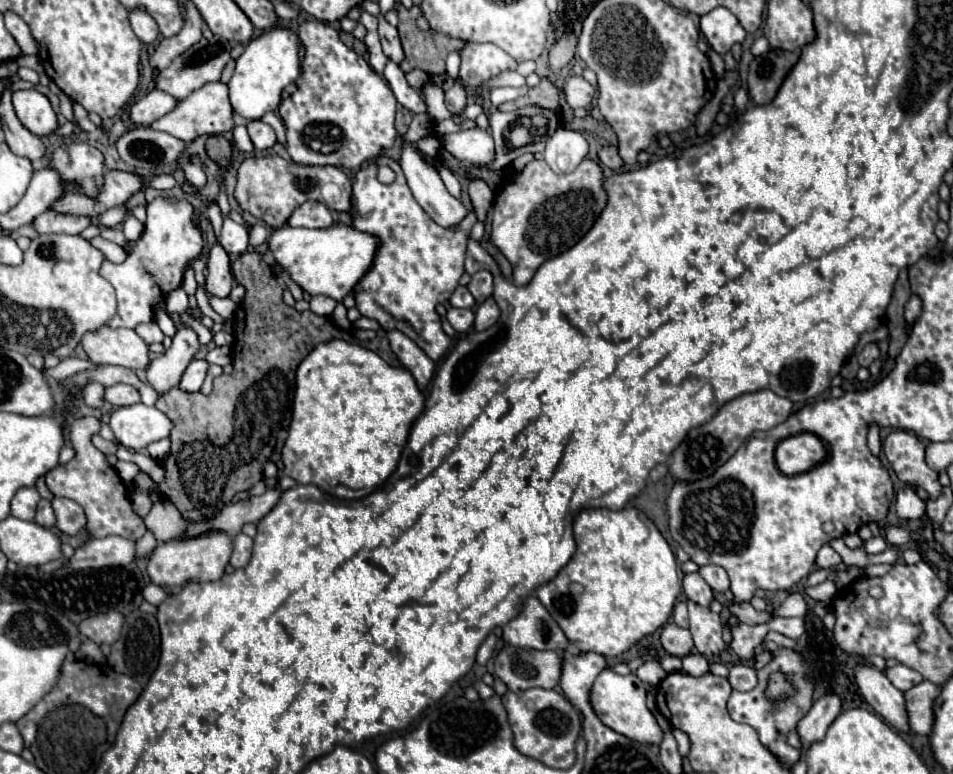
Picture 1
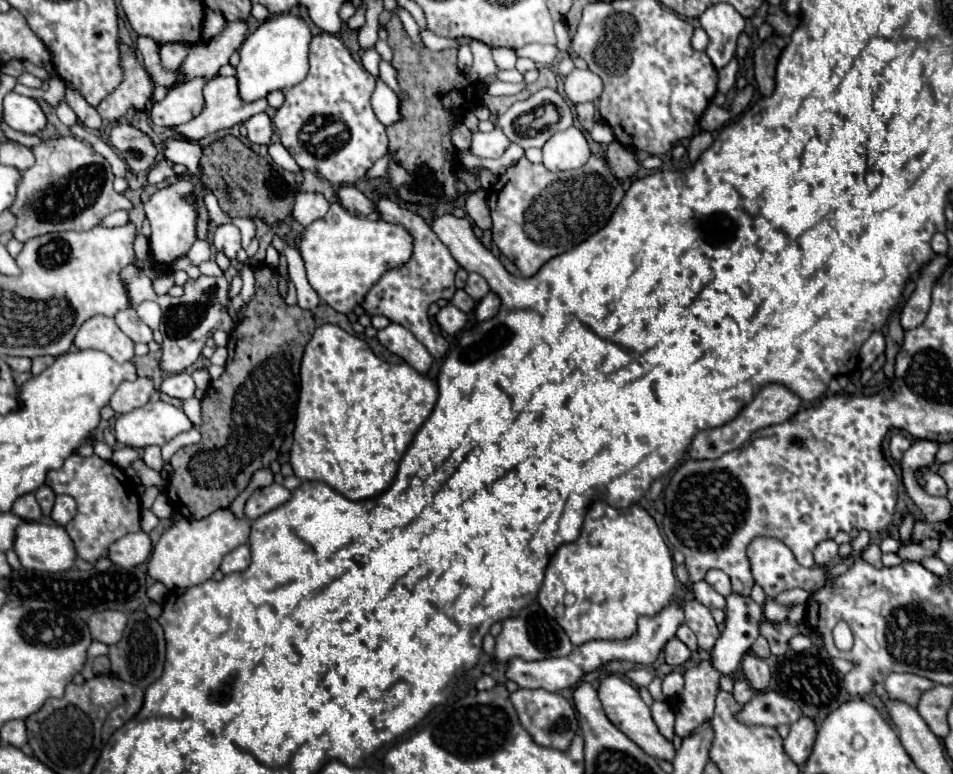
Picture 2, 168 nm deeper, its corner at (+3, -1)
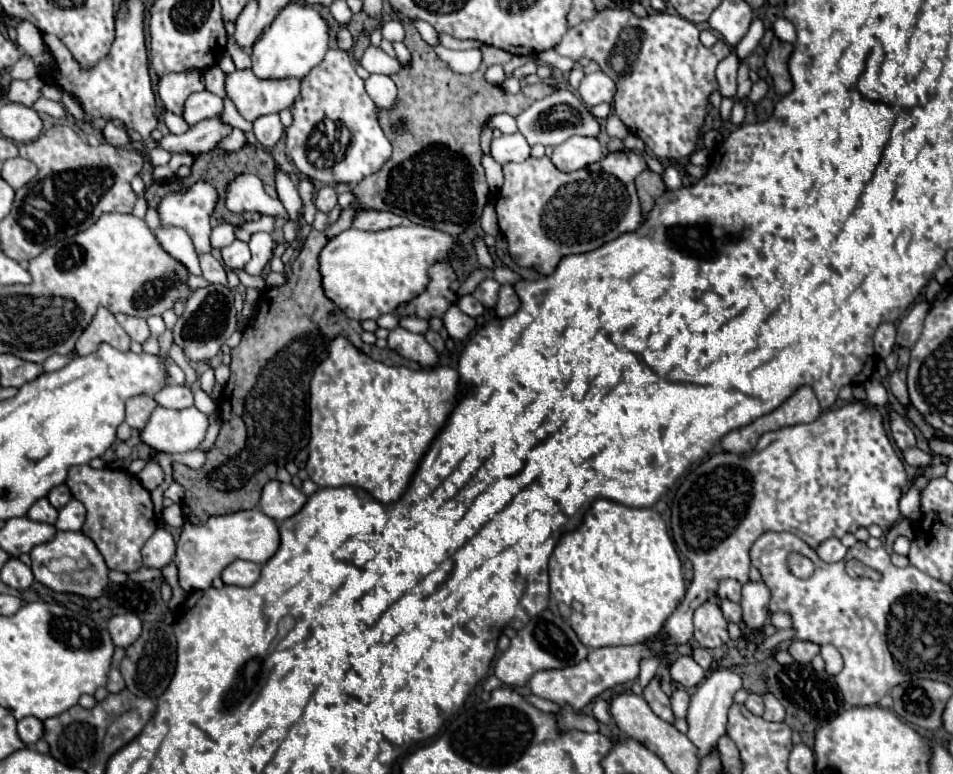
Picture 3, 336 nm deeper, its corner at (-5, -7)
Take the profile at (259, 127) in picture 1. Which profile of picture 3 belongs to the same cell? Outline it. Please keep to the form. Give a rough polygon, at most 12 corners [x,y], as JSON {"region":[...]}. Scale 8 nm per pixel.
{"region":[[278,114],[260,116],[254,134],[266,148],[278,144],[284,126]]}

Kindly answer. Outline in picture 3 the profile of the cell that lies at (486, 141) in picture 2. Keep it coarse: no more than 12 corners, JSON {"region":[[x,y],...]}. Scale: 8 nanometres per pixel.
{"region":[[520,132],[502,134],[490,144],[498,164],[522,162],[530,146]]}

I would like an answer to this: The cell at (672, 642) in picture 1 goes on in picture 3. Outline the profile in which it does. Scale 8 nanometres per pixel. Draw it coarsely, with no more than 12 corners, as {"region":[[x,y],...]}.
{"region":[[692,656],[670,666],[672,680],[694,688],[704,680],[704,668]]}

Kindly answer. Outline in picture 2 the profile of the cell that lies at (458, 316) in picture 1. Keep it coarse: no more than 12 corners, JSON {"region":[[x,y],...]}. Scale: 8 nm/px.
{"region":[[454,304],[436,314],[438,326],[456,334],[466,326],[466,314]]}

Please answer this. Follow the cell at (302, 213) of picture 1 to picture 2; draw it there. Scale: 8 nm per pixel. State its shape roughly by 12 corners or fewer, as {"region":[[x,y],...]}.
{"region":[[296,194],[292,216],[302,226],[322,218],[330,202],[322,194]]}

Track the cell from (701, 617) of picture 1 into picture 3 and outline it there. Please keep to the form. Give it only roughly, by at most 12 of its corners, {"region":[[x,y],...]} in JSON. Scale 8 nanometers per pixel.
{"region":[[718,604],[694,612],[694,640],[702,648],[728,642],[728,622]]}

